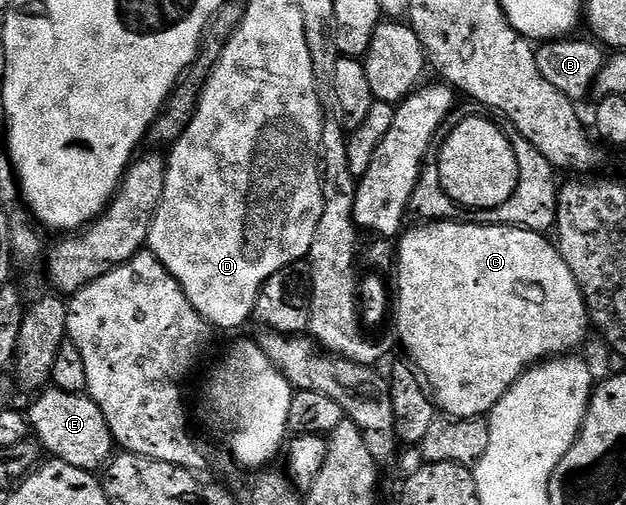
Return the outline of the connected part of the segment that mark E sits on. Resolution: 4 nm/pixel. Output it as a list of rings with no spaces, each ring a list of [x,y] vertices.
[[[50,386],[39,391],[38,396],[30,404],[28,419],[33,435],[50,451],[55,460],[68,462],[68,466],[76,466],[85,472],[97,473],[105,469],[116,452],[114,435],[100,414],[100,406],[81,392],[65,392]]]

